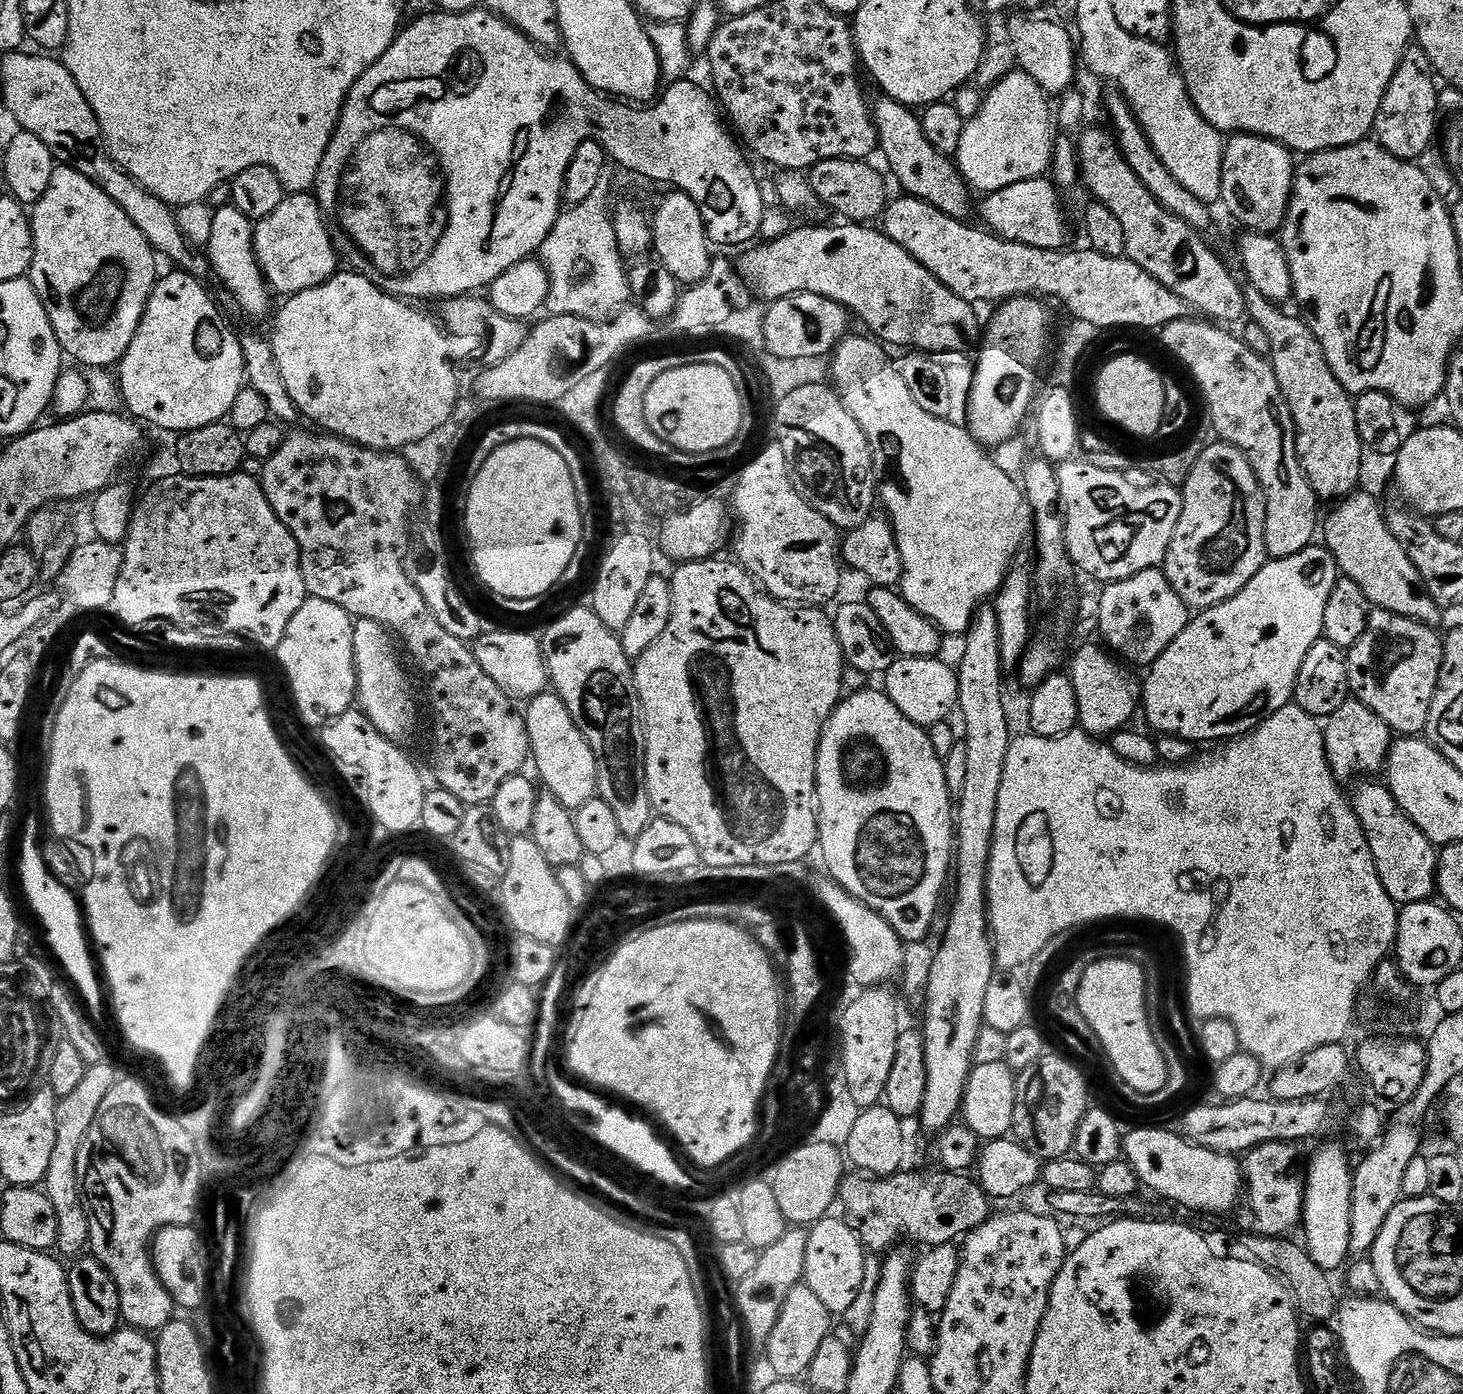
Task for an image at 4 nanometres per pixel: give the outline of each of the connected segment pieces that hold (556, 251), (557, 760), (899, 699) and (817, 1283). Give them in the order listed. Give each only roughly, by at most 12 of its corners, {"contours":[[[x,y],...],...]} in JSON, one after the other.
{"contours":[[[607,179],[565,207],[539,255],[546,305],[604,318],[633,295]],[[551,691],[527,701],[539,783],[562,806],[597,795],[596,759]],[[897,658],[882,677],[921,726],[957,711],[958,678],[940,658]],[[851,1224],[811,1225],[803,1283],[843,1314],[862,1287],[866,1249]]]}

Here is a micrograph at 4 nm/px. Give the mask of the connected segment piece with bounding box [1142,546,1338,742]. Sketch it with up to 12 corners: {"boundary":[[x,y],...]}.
{"boundary":[[1269,559],[1143,677],[1151,731],[1228,742],[1293,703],[1336,559]]}

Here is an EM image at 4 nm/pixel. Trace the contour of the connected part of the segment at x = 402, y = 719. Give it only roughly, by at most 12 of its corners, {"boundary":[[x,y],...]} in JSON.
{"boundary":[[352,629],[359,711],[387,740],[416,720],[388,629]]}

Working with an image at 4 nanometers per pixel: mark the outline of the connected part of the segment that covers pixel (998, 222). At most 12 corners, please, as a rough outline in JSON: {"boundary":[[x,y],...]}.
{"boundary":[[1039,176],[983,197],[992,232],[1063,249],[1068,220],[1051,179]]}

